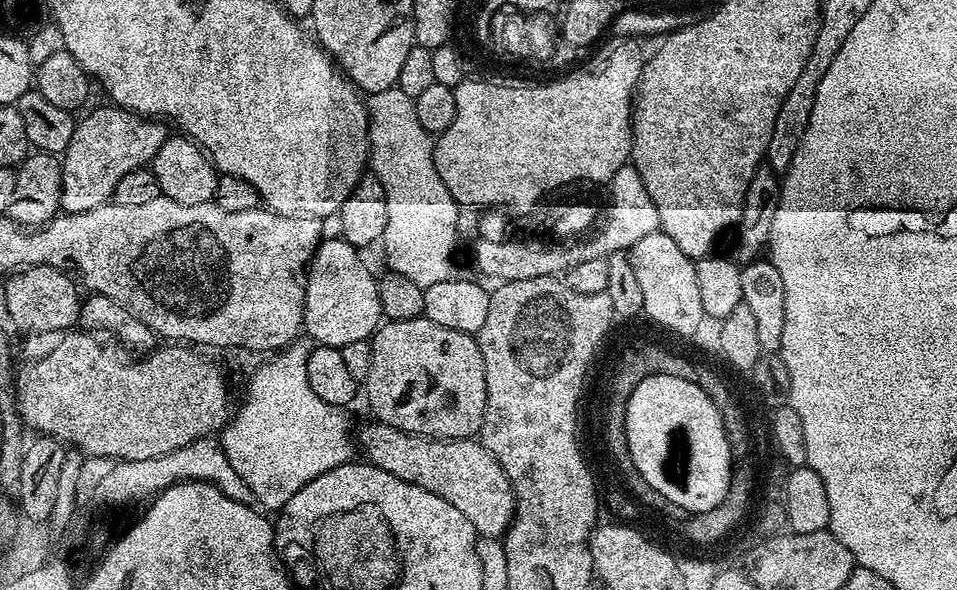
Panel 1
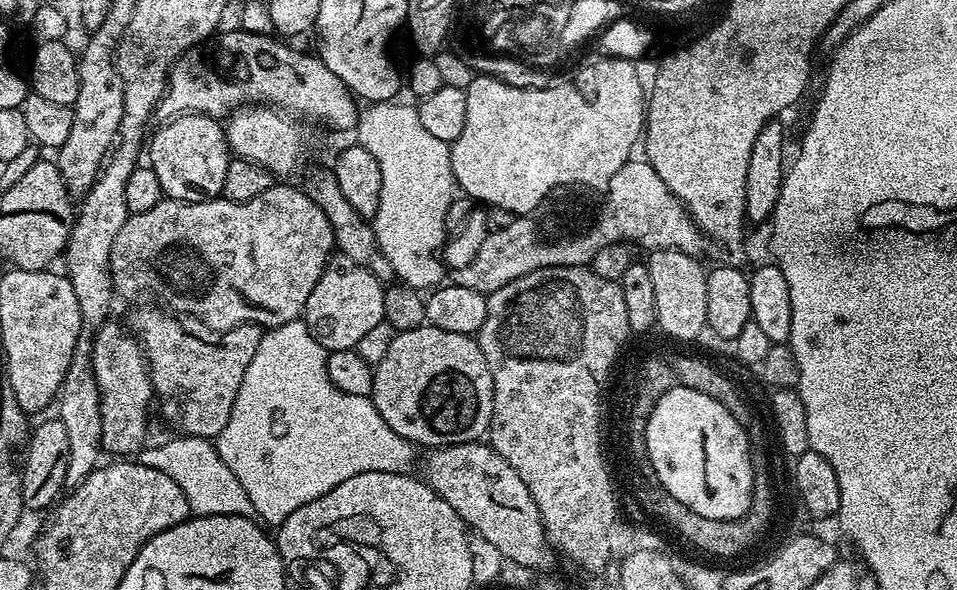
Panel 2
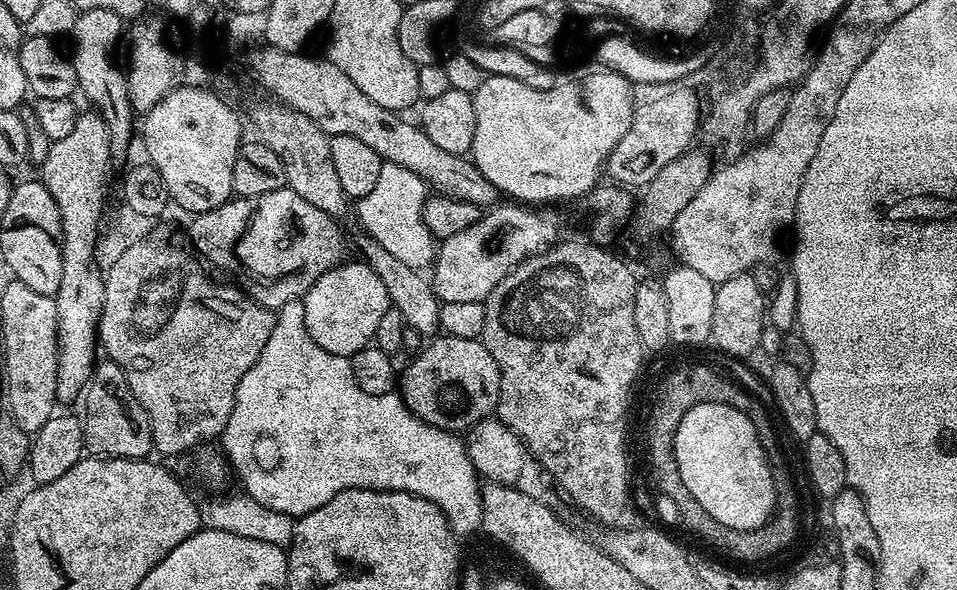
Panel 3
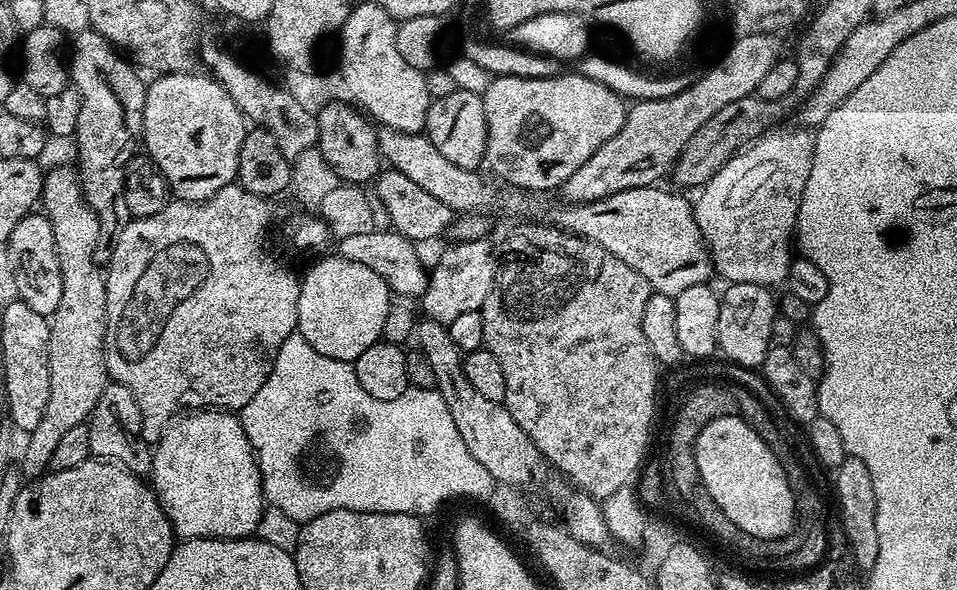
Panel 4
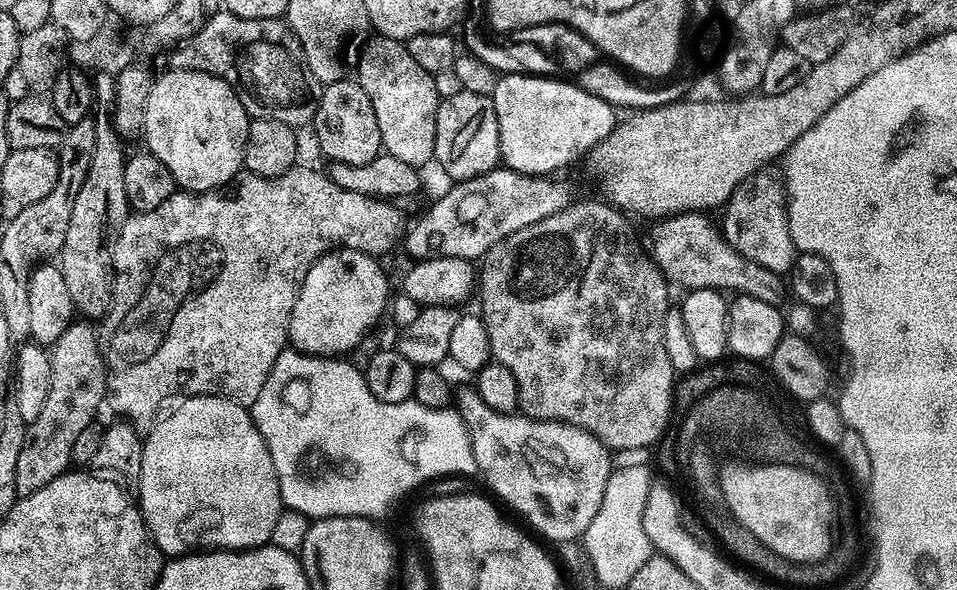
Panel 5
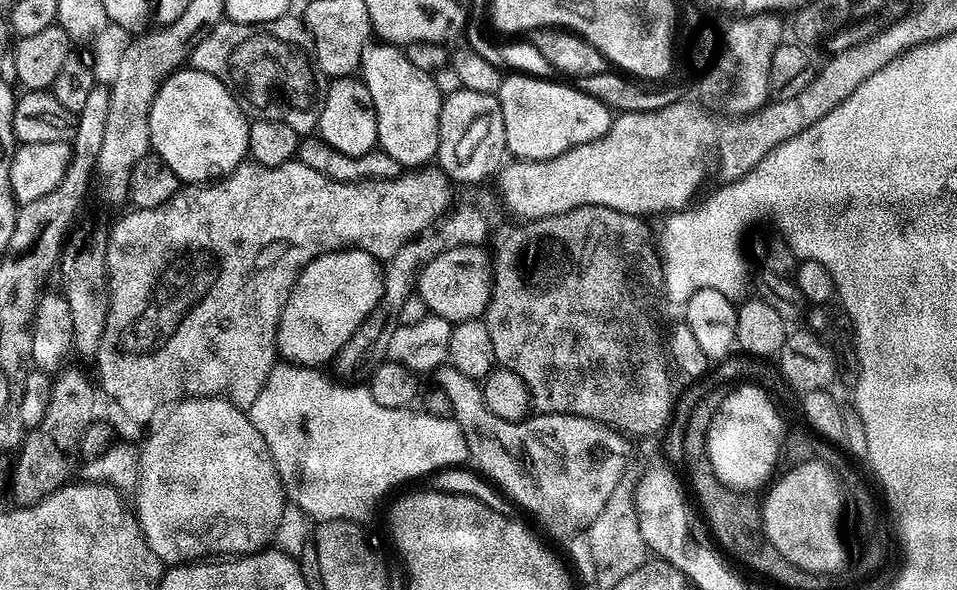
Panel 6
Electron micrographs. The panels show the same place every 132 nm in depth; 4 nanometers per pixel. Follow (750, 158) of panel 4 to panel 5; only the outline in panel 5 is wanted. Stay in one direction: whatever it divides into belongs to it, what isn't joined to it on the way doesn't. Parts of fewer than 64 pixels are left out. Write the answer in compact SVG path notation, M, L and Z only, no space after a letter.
M761 170L736 187L722 209L722 235L740 256L771 272L787 274L798 255L788 225L788 193L785 181L770 173Z

